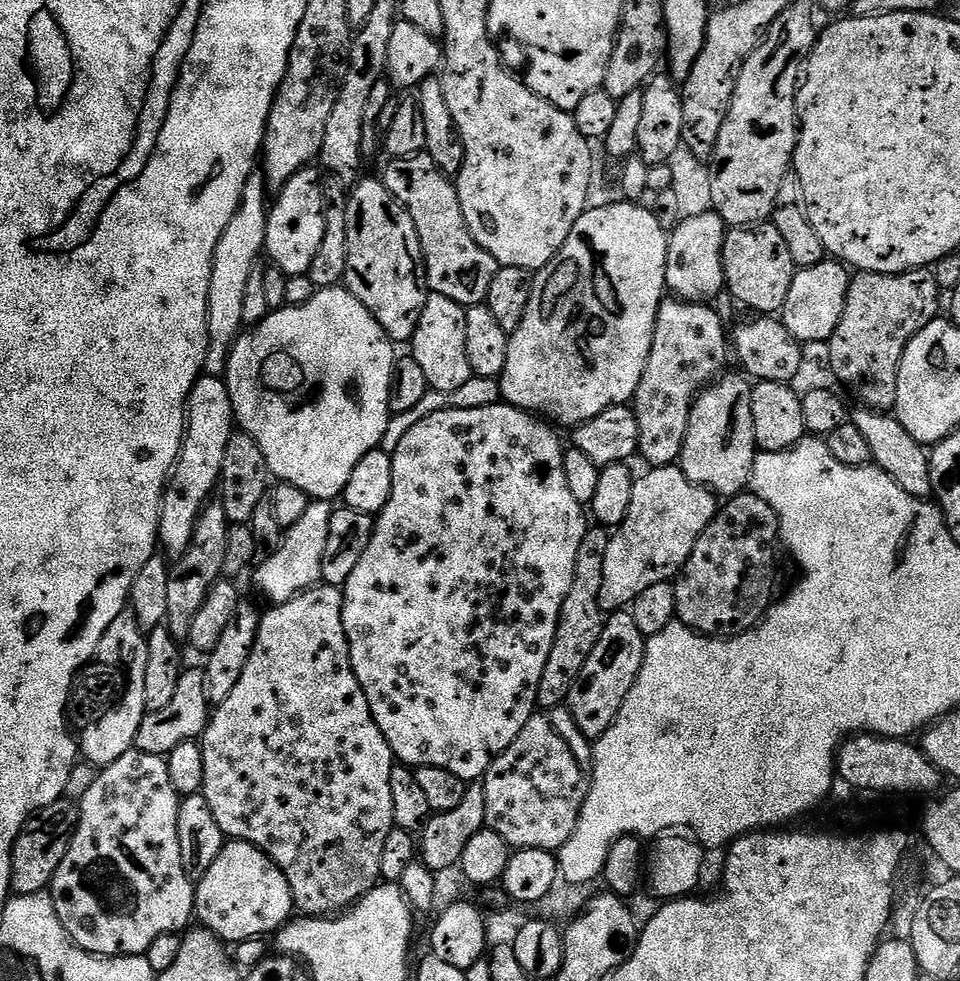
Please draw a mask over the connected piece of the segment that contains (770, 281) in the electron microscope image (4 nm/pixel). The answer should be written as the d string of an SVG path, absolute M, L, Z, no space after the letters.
M765 222L762 224L748 224L744 228L729 227L724 234L724 283L726 285L727 295L732 295L734 299L740 304L745 304L748 308L753 308L753 313L756 314L780 314L784 311L784 303L788 295L793 292L794 285L792 284L796 280L798 275L798 269L794 258L790 258L790 249L786 247L786 241L782 239L782 234L778 230L778 226L774 226L771 222Z

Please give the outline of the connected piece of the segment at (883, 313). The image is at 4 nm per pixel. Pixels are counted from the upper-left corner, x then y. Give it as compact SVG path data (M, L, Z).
M915 268L912 272L902 272L898 276L890 274L878 274L877 272L861 272L857 271L855 275L848 281L848 293L846 294L846 306L842 310L842 318L838 322L838 326L834 330L831 340L827 341L828 360L832 363L832 372L845 384L846 387L852 388L854 395L860 399L859 403L865 408L871 408L875 411L885 414L891 413L896 406L896 391L898 390L898 370L902 362L902 354L906 350L906 346L923 330L923 328L937 319L942 312L942 300L940 304L940 284L936 281L935 271L928 268Z

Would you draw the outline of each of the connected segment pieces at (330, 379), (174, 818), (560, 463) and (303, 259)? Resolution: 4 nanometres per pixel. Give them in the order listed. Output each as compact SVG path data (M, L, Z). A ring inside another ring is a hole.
M343 286L321 288L316 291L314 298L310 298L310 302L269 311L268 317L261 324L255 325L237 338L228 359L226 373L232 415L235 423L243 431L251 434L254 442L258 442L258 446L262 446L262 454L266 454L269 473L277 481L290 486L298 486L298 490L306 490L306 494L312 500L332 502L335 501L335 496L337 499L343 493L346 482L350 482L350 474L354 474L354 466L358 466L358 462L362 462L362 458L366 458L366 454L379 449L380 440L386 432L390 419L388 399L390 398L392 367L398 359L397 353L392 353L392 348L394 348L393 341L388 339L388 335L370 314L370 310L366 310L366 306L362 306L362 302L358 302L358 298L354 298L354 294Z
M137 752L122 754L118 762L97 771L94 786L78 801L80 821L70 850L50 885L52 905L73 944L95 956L142 956L162 934L179 933L194 920L194 881L182 870L178 846L178 810L181 796L170 783L165 757Z
M499 402L482 406L478 409L444 409L438 410L428 418L423 418L416 426L407 431L402 438L396 452L392 454L394 466L394 490L390 494L390 502L375 517L376 529L370 538L370 546L366 546L366 554L362 554L358 566L354 566L354 574L342 585L344 594L344 609L342 610L342 622L346 630L346 638L350 646L350 662L362 690L366 694L366 702L370 702L370 714L374 714L374 722L378 722L378 730L386 738L393 757L401 765L411 766L413 769L425 768L426 766L442 766L442 770L450 770L450 774L458 774L458 778L469 782L479 781L490 770L490 766L522 734L522 726L530 722L530 718L538 710L536 699L538 698L538 686L542 682L542 670L546 670L546 658L550 658L550 650L554 646L554 634L558 630L558 618L562 614L562 602L566 602L566 594L570 594L570 582L574 582L574 562L578 554L578 546L582 546L582 538L588 533L590 527L589 517L586 515L585 505L574 498L569 484L566 482L566 470L564 469L565 445L560 445L556 437L557 429L551 423L537 418L533 413L523 412L512 404Z
M309 166L298 170L286 186L279 189L277 198L268 210L268 221L266 222L266 242L264 252L269 256L275 267L284 271L287 276L307 276L318 249L322 246L322 234L326 234L326 218L324 217L324 186L322 183L322 172L319 167Z

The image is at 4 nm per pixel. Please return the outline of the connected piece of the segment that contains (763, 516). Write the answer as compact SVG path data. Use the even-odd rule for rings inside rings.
M741 494L731 497L725 504L728 505L725 508L723 505L717 511L716 516L710 522L710 526L706 526L706 530L702 530L702 534L690 554L690 558L684 563L684 567L680 569L679 576L675 577L674 580L676 590L676 620L681 624L685 624L686 627L691 628L692 631L699 632L701 636L711 636L713 638L740 636L743 632L749 632L749 630L755 628L763 620L764 615L768 613L768 609L774 603L774 597L772 597L772 579L776 576L776 544L778 548L778 537L780 535L780 523L776 517L776 511L766 502L762 502L762 498L751 494Z

